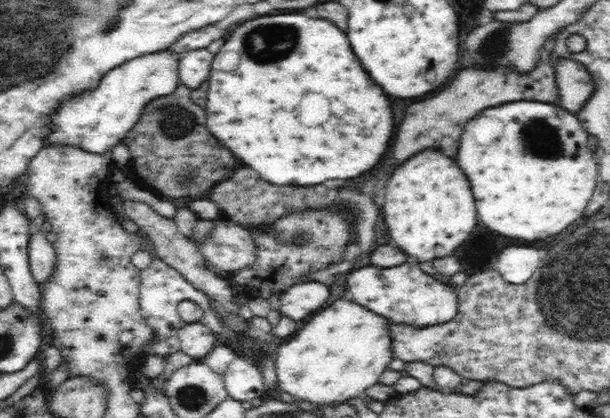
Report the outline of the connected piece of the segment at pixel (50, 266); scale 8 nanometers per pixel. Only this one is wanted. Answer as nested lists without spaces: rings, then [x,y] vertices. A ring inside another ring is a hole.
[[[36,232],[36,234],[32,234],[32,238],[30,242],[28,242],[28,260],[29,260],[29,268],[31,269],[31,273],[33,277],[43,285],[44,282],[52,276],[52,272],[54,272],[54,267],[56,264],[56,251],[50,242],[46,239],[46,234]]]

